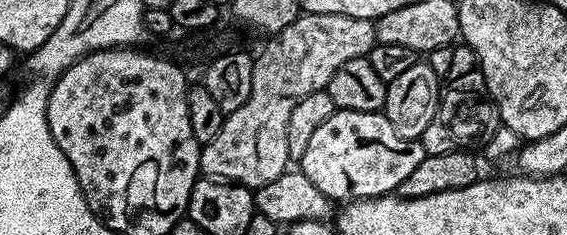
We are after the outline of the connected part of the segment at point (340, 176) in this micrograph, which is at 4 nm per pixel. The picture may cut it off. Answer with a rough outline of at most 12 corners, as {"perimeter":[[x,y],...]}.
{"perimeter":[[337,110],[300,173],[333,203],[382,198],[424,159],[383,112]]}

